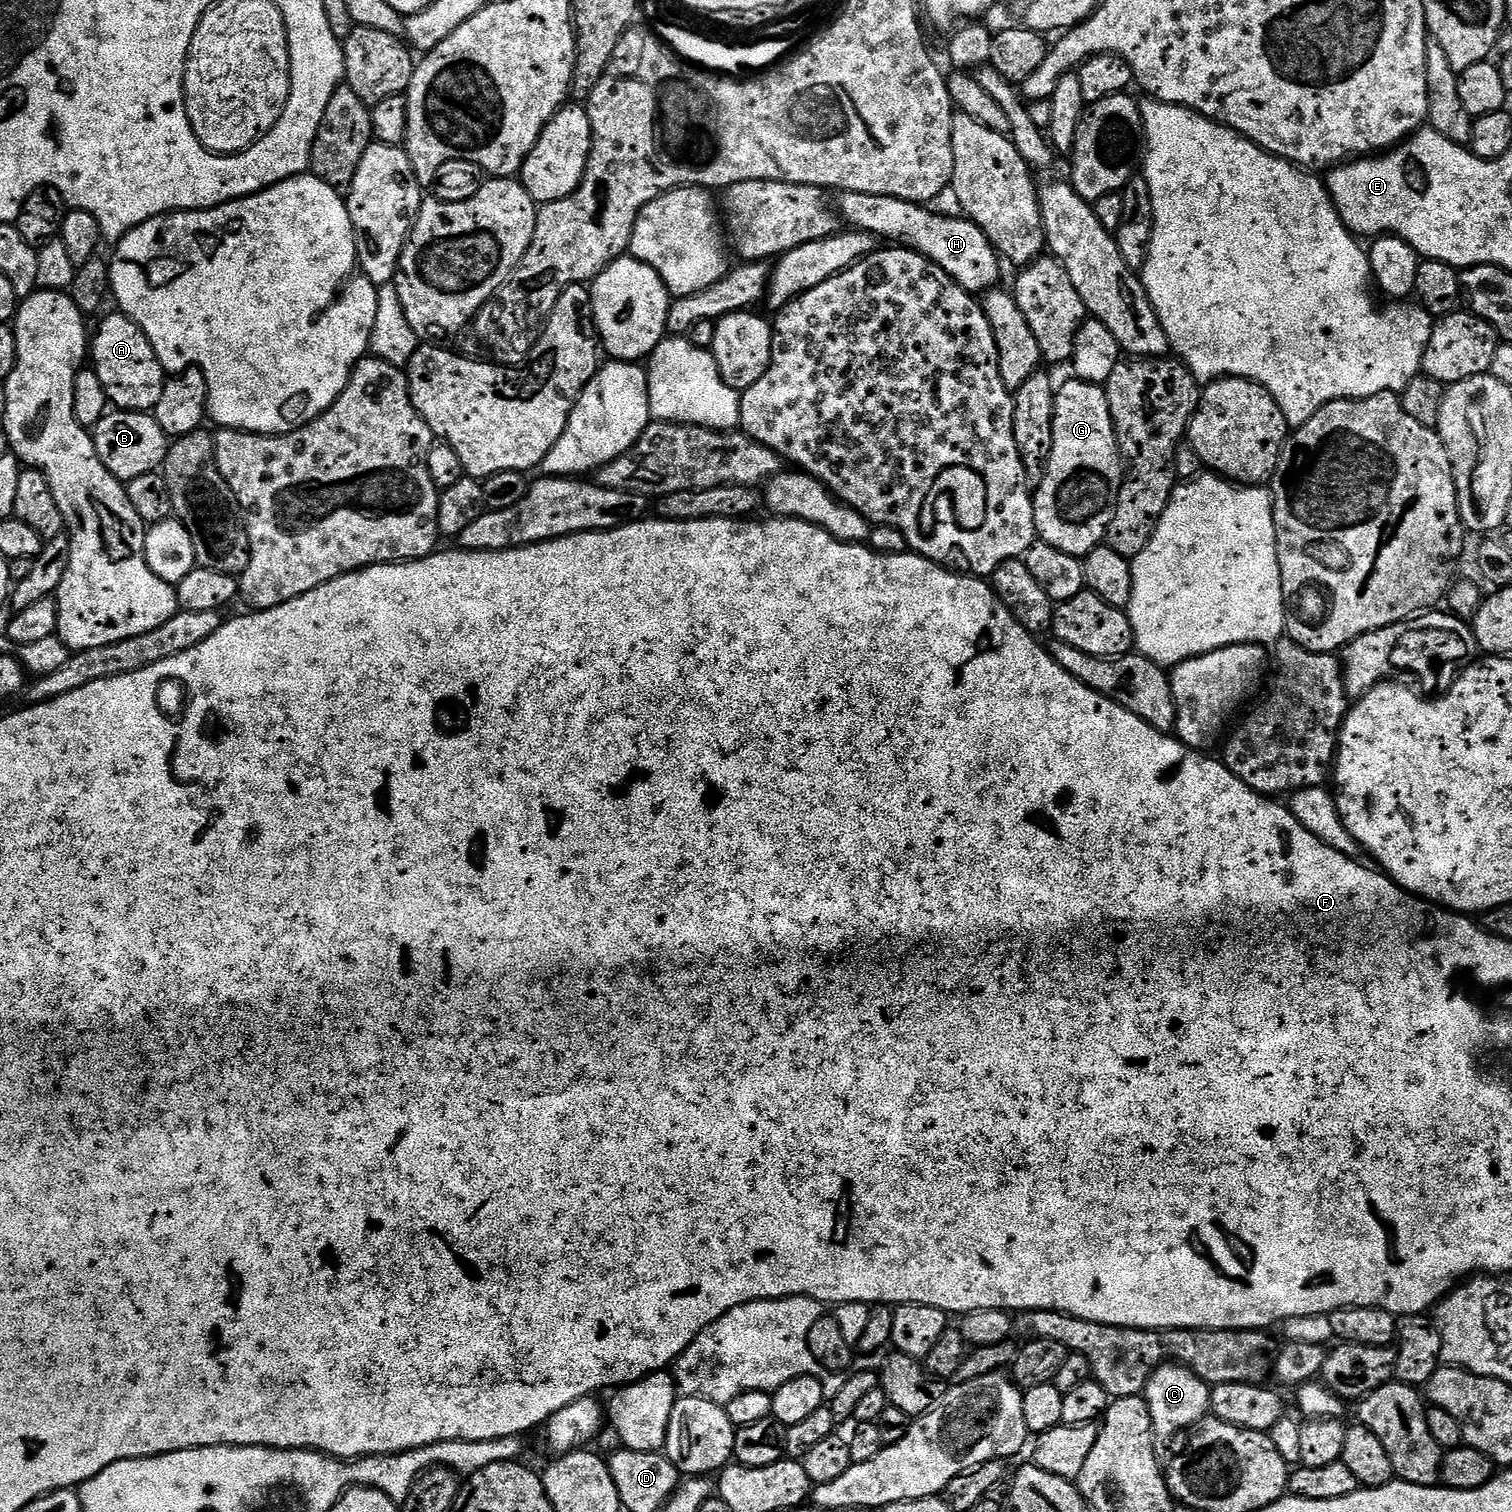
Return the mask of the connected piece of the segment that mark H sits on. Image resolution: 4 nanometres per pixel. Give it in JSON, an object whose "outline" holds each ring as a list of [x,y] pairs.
{"outline":[[[841,192],[838,199],[839,215],[843,223],[844,220],[848,223],[845,225],[849,229],[869,232],[873,238],[895,242],[919,252],[927,260],[946,270],[946,274],[950,274],[950,278],[954,278],[954,282],[958,282],[958,286],[962,286],[967,292],[983,294],[991,291],[1000,282],[1002,262],[999,253],[973,220],[961,218],[959,215],[935,216],[931,207],[878,194]]]}

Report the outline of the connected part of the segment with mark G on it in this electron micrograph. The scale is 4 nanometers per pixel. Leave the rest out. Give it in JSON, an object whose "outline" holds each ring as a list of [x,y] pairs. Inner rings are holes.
{"outline":[[[1075,378],[1059,385],[1056,388],[1052,425],[1054,446],[1044,467],[1044,477],[1035,485],[1032,497],[1036,534],[1043,543],[1062,550],[1062,554],[1083,558],[1107,541],[1110,522],[1114,522],[1116,517],[1118,494],[1124,485],[1124,462],[1120,458],[1120,447],[1103,387]]]}

